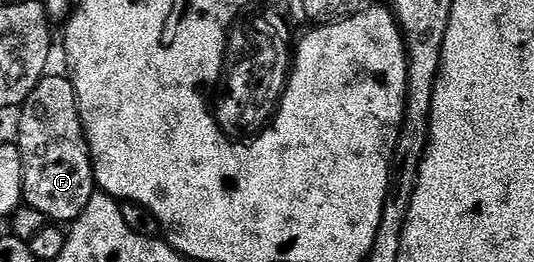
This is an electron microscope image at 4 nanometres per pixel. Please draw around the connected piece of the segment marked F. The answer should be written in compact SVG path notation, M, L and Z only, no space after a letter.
M46 75L34 87L34 91L23 103L20 113L20 146L22 167L24 168L24 198L26 205L37 209L52 223L71 223L87 207L97 188L96 178L92 176L92 154L88 151L88 141L84 138L84 125L80 122L80 104L76 89L67 76Z

